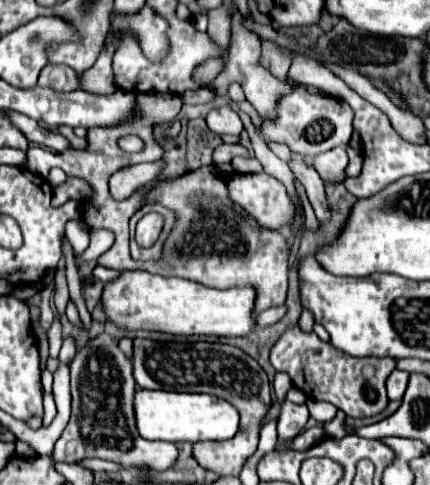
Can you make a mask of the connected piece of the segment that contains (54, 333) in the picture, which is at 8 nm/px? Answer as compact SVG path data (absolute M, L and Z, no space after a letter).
M57 317L54 318L51 328L48 331L49 355L57 359L63 342L62 326Z

